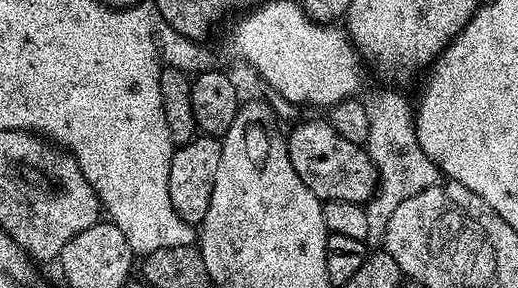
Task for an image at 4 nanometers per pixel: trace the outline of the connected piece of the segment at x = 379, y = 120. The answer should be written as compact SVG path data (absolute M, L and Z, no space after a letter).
M387 90L375 93L365 103L369 117L365 147L379 169L379 187L365 206L369 231L365 242L368 247L377 248L386 241L389 220L397 207L407 198L437 184L441 173L419 144L412 105L409 106L401 95Z

